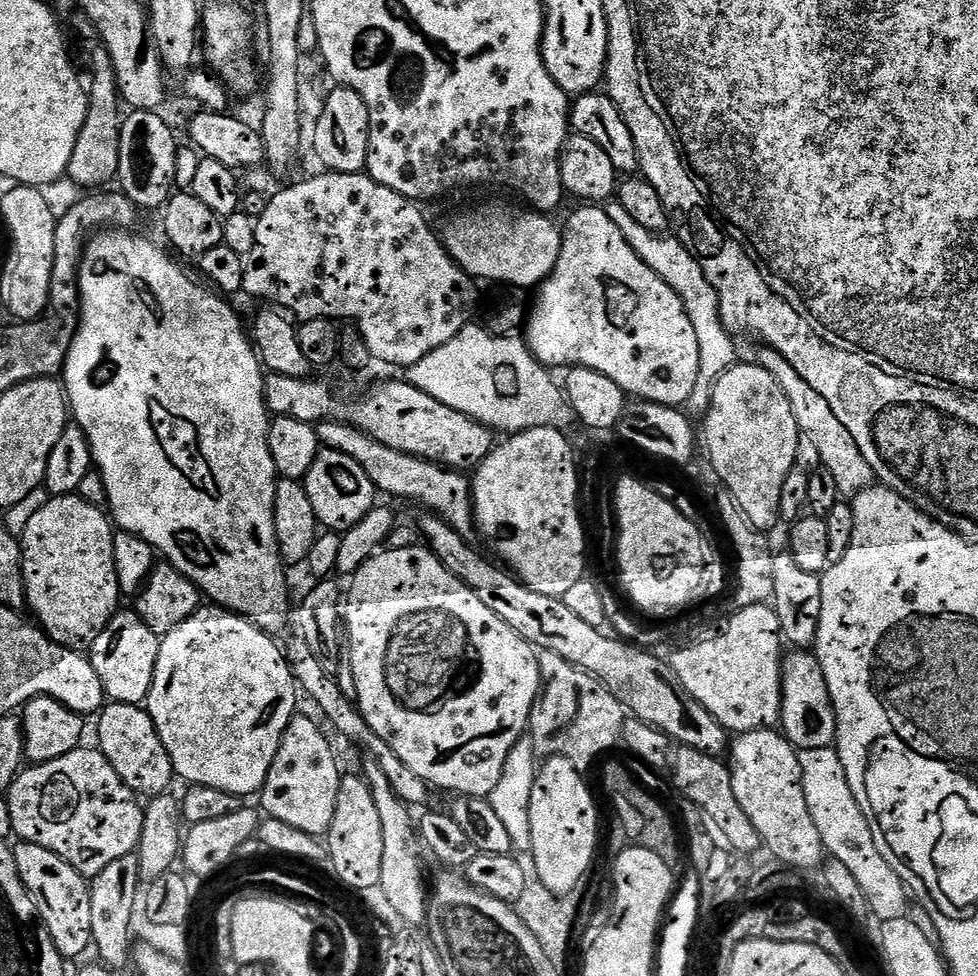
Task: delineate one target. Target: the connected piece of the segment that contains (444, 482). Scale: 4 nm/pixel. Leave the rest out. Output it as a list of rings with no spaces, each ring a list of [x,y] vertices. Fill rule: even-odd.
[[[326,420],[315,425],[316,437],[323,447],[338,450],[346,458],[354,458],[370,478],[377,493],[388,496],[401,496],[404,500],[417,500],[429,513],[435,514],[453,528],[459,536],[471,537],[474,532],[474,509],[472,506],[472,486],[469,477],[463,471],[443,467],[434,461],[411,456],[402,450],[384,446],[382,442],[340,421]]]

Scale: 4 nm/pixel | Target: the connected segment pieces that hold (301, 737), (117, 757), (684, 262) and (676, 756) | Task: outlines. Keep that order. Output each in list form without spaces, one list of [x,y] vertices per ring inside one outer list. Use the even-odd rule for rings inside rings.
[[[295,715],[286,726],[278,754],[264,783],[263,811],[268,811],[271,819],[286,822],[286,826],[294,826],[317,838],[323,837],[330,822],[334,822],[334,802],[338,802],[340,777],[323,730],[309,719]]]
[[[105,703],[99,713],[100,725],[96,732],[100,735],[99,751],[118,770],[118,778],[126,782],[131,792],[144,798],[165,795],[174,781],[170,754],[166,754],[166,746],[162,746],[162,738],[158,738],[158,730],[150,718],[150,714],[139,704]]]
[[[619,206],[613,207],[611,214],[618,230],[622,230],[626,242],[635,250],[638,258],[642,258],[642,262],[646,262],[646,266],[650,266],[650,270],[654,270],[654,274],[658,274],[658,278],[662,278],[662,282],[666,282],[666,286],[670,286],[670,290],[674,290],[686,306],[690,326],[694,326],[694,334],[698,334],[698,362],[700,363],[698,382],[694,386],[694,394],[690,394],[687,407],[700,412],[699,414],[707,413],[716,380],[738,360],[736,344],[724,329],[727,328],[725,321],[720,319],[718,294],[714,286],[710,286],[694,253],[682,241],[677,240],[675,235],[651,232],[638,226],[638,222],[634,222],[634,218],[630,218],[630,214],[626,214],[626,210]]]
[[[677,747],[670,756],[670,768],[672,764],[672,780],[676,783],[676,788],[685,797],[687,803],[700,809],[701,813],[724,835],[724,840],[733,848],[736,854],[753,854],[752,852],[761,851],[760,835],[758,830],[754,830],[754,822],[742,814],[742,806],[738,806],[738,798],[734,798],[734,786],[732,785],[732,775],[728,769],[727,763],[723,759],[707,756],[693,748]]]

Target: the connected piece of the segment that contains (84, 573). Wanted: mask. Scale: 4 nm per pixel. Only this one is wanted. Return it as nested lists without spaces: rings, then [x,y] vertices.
[[[53,496],[26,522],[26,530],[19,537],[22,550],[20,568],[24,572],[24,586],[28,595],[27,607],[32,608],[35,623],[51,640],[75,652],[87,653],[92,643],[106,630],[106,626],[121,607],[120,583],[114,566],[114,524],[104,508],[90,506],[82,497]]]

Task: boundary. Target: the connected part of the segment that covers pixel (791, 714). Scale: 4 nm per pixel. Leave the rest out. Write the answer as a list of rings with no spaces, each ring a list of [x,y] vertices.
[[[792,650],[780,666],[780,723],[783,735],[796,749],[831,748],[836,738],[836,715],[826,686],[826,678],[815,655],[808,650]]]

